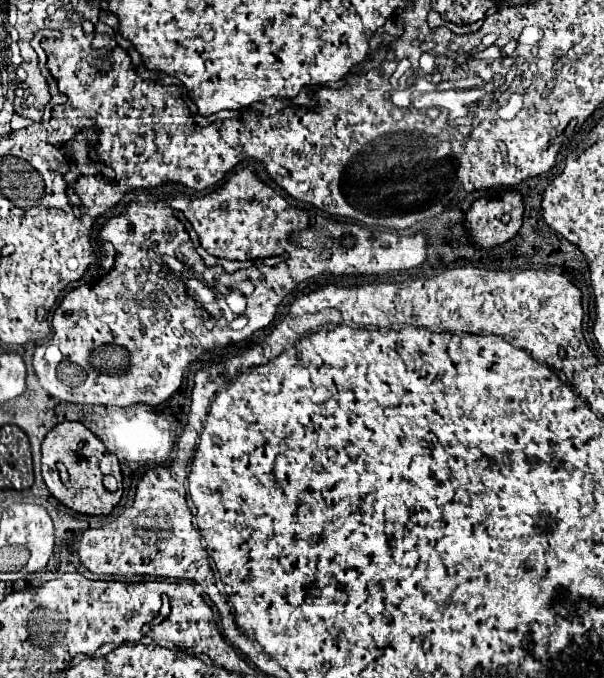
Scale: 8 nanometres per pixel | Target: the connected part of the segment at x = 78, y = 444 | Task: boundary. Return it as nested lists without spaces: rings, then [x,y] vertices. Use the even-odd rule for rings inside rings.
[[[61,422],[57,424],[43,440],[43,478],[49,488],[49,492],[67,508],[81,512],[81,514],[109,514],[117,502],[121,500],[123,488],[121,488],[121,468],[117,456],[109,454],[105,444],[81,422]],[[57,464],[63,464],[67,468],[69,480],[61,482]],[[103,476],[115,476],[119,482],[119,490],[109,492],[103,486]]]

